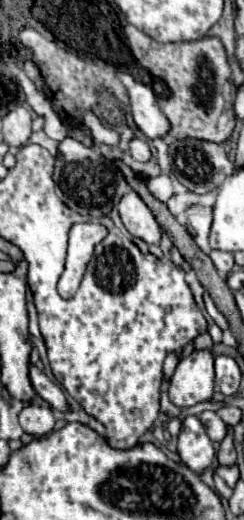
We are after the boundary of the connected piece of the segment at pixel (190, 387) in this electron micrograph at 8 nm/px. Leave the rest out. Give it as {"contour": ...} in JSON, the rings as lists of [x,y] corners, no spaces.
{"contour":[[[210,350],[184,356],[170,380],[170,400],[178,408],[206,402],[214,394],[214,354]]]}

